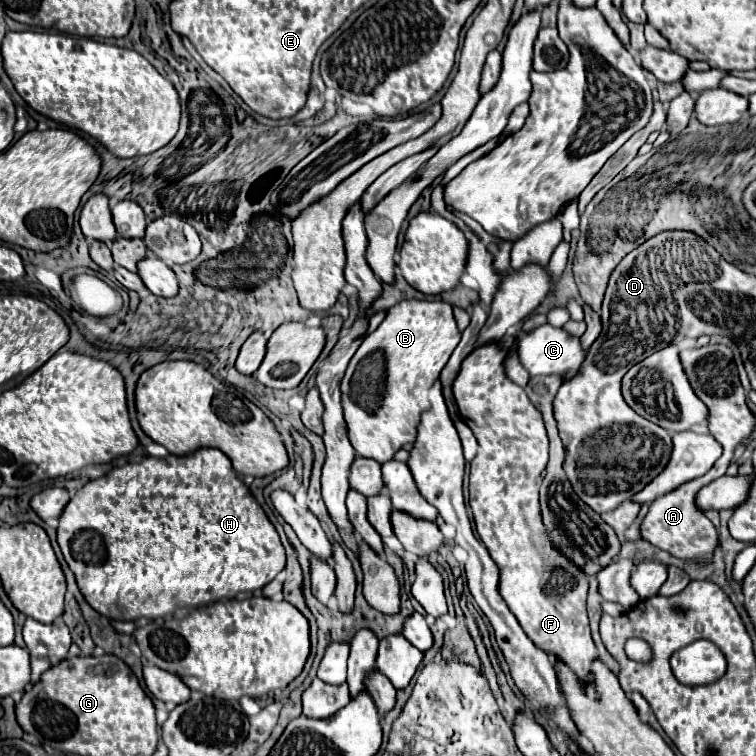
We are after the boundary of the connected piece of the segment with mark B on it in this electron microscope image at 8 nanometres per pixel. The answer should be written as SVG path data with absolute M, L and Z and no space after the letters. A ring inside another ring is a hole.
M408 299L400 301L392 309L388 309L386 319L380 323L376 331L372 331L356 355L352 357L346 375L342 379L342 409L348 425L348 437L352 447L362 457L372 457L378 463L386 463L392 455L406 443L412 443L416 437L416 427L420 415L430 407L428 391L430 385L438 379L442 367L448 363L452 351L460 343L460 331L456 327L456 319L452 315L452 307L446 301L424 301L424 299ZM374 343L382 343L388 357L388 383L384 389L384 401L378 413L368 413L358 407L350 395L350 377L360 359L364 359L370 351L374 351Z

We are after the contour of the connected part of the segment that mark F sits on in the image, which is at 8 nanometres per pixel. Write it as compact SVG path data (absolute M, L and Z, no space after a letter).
M498 343L476 347L460 367L458 377L454 379L454 399L464 417L466 425L472 429L478 439L478 453L470 461L470 507L476 523L476 531L480 541L486 545L490 557L496 561L500 569L500 595L506 601L508 609L514 613L524 633L546 651L552 659L570 665L578 679L582 681L586 693L598 697L594 691L594 679L590 673L590 665L598 659L596 645L590 637L588 615L586 615L586 591L588 579L582 571L578 571L566 557L558 555L546 543L546 531L538 517L538 489L548 461L548 437L544 429L544 421L540 411L528 401L522 387L508 379L504 371L506 349Z

